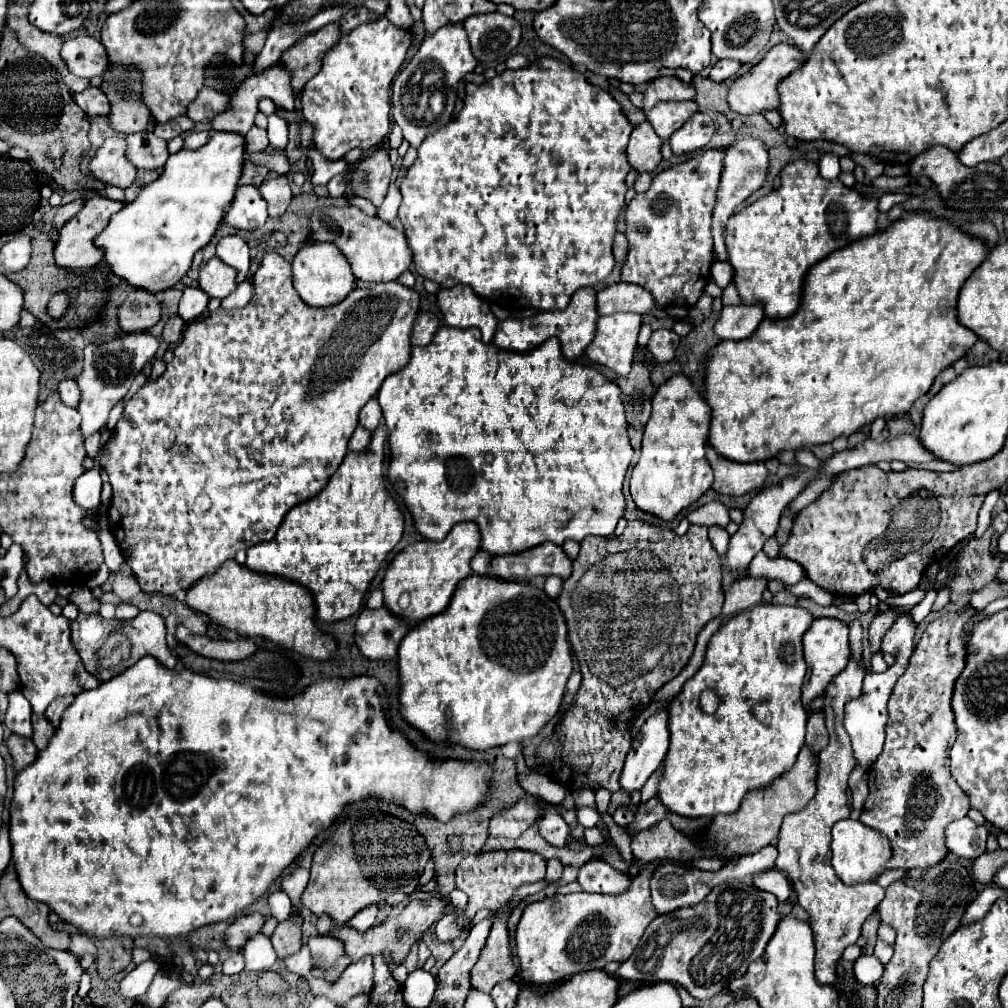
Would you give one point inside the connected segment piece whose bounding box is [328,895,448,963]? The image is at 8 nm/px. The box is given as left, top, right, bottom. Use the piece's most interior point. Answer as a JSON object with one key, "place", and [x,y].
{"place":[395,936]}

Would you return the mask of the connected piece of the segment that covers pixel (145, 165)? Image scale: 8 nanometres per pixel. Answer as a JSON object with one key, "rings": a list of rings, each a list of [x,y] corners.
{"rings":[[[134,133],[126,135],[126,157],[136,165],[136,169],[156,169],[162,171],[164,161],[170,157],[166,141],[154,133]]]}

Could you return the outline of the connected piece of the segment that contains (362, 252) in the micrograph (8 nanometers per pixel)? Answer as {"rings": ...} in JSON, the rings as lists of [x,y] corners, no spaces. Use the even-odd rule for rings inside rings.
{"rings":[[[316,207],[310,213],[310,241],[314,243],[334,243],[348,259],[352,273],[360,281],[384,283],[396,281],[412,265],[412,253],[406,235],[380,217],[368,217],[360,209],[346,207]]]}

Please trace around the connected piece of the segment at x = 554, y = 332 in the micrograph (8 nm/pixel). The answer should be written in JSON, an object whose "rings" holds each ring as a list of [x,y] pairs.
{"rings":[[[590,287],[578,289],[572,295],[572,301],[568,303],[568,309],[554,309],[554,311],[544,311],[532,319],[508,319],[498,323],[498,329],[494,333],[492,343],[500,349],[508,349],[508,351],[516,351],[516,353],[526,353],[532,351],[536,345],[544,343],[548,337],[558,337],[560,345],[562,345],[562,355],[566,359],[574,359],[580,357],[584,353],[584,349],[588,347],[588,343],[594,339],[594,331],[596,331],[596,319],[598,319],[598,311],[596,311],[596,291]]]}

